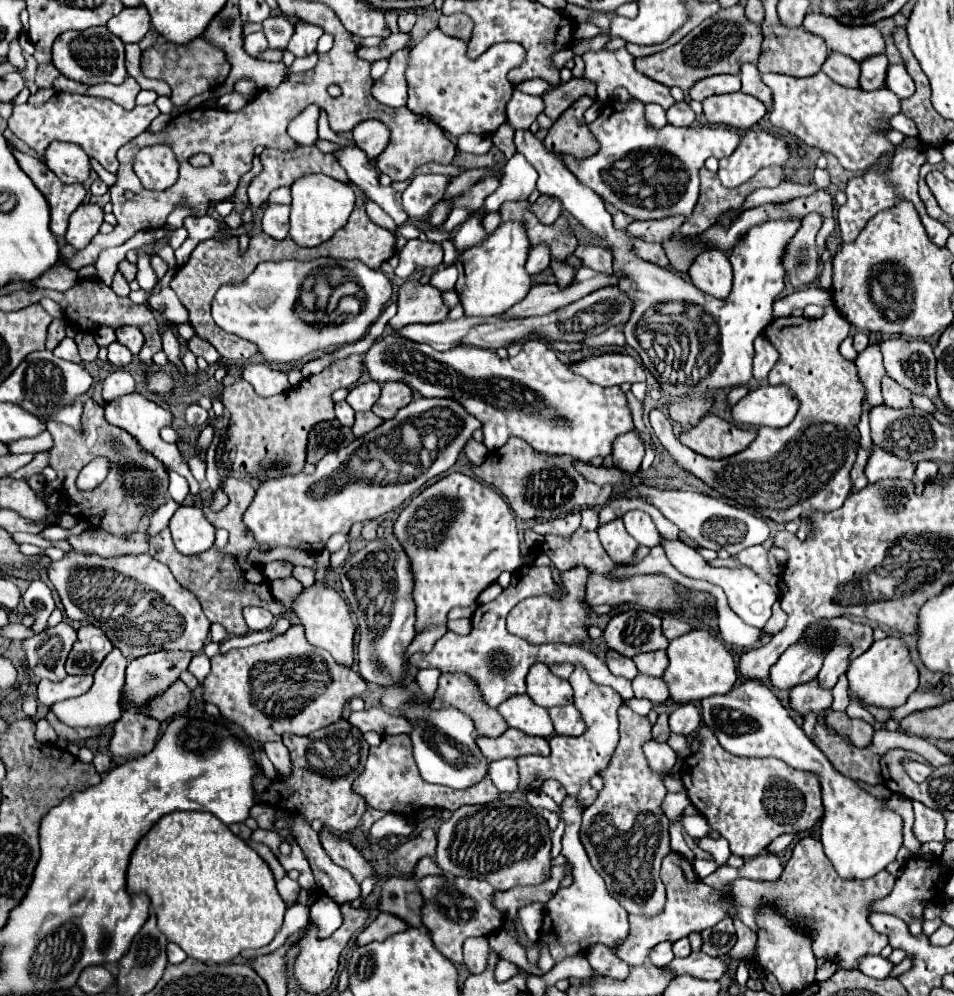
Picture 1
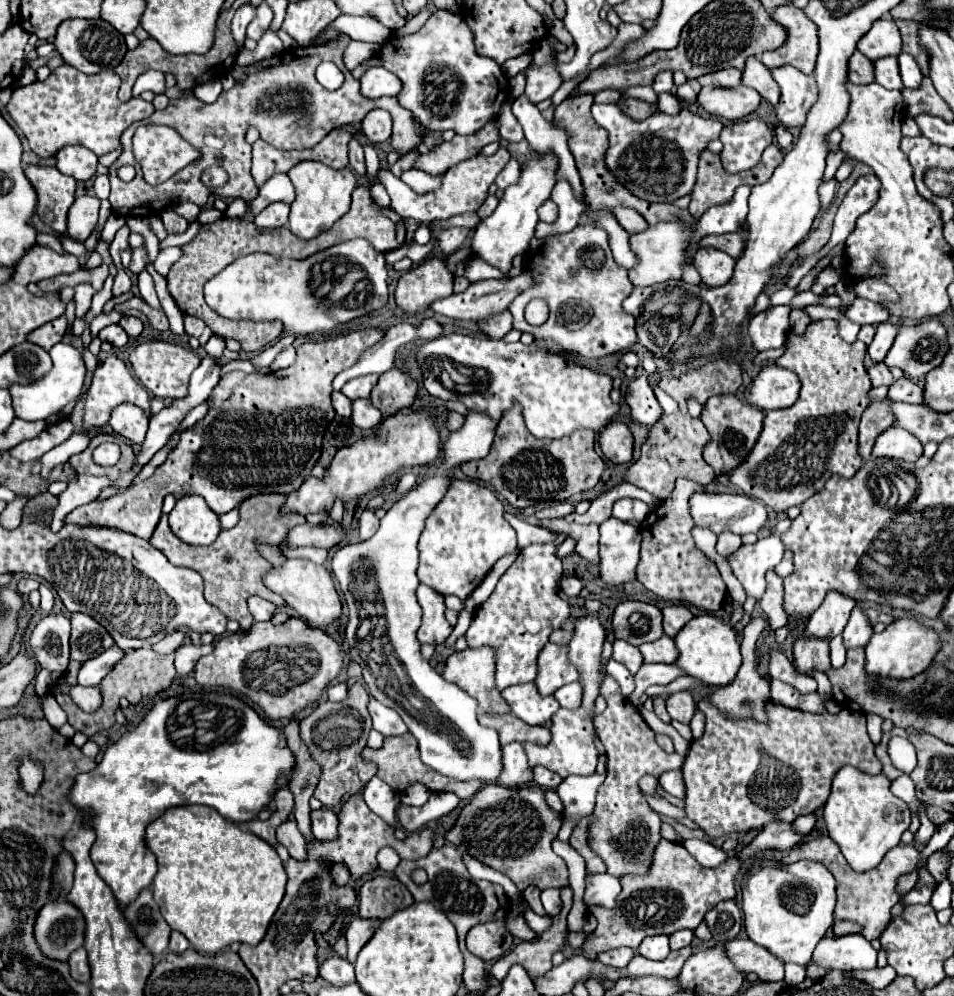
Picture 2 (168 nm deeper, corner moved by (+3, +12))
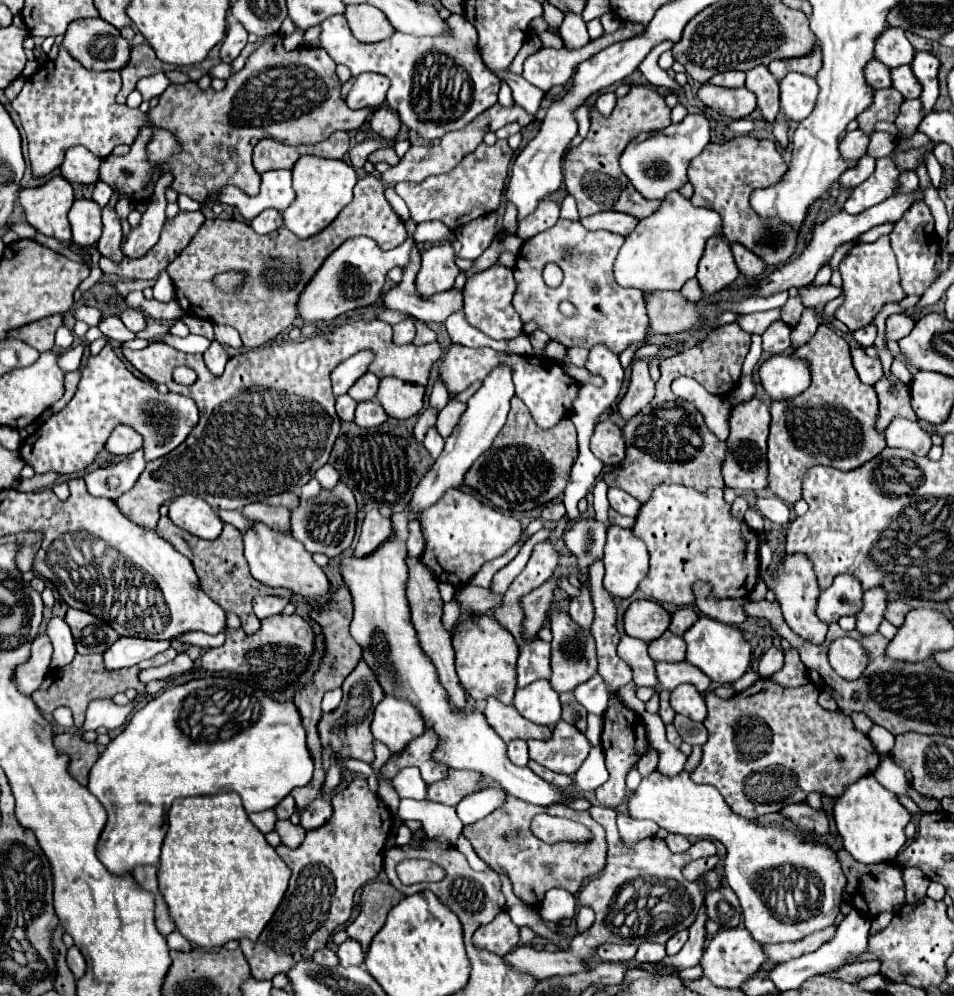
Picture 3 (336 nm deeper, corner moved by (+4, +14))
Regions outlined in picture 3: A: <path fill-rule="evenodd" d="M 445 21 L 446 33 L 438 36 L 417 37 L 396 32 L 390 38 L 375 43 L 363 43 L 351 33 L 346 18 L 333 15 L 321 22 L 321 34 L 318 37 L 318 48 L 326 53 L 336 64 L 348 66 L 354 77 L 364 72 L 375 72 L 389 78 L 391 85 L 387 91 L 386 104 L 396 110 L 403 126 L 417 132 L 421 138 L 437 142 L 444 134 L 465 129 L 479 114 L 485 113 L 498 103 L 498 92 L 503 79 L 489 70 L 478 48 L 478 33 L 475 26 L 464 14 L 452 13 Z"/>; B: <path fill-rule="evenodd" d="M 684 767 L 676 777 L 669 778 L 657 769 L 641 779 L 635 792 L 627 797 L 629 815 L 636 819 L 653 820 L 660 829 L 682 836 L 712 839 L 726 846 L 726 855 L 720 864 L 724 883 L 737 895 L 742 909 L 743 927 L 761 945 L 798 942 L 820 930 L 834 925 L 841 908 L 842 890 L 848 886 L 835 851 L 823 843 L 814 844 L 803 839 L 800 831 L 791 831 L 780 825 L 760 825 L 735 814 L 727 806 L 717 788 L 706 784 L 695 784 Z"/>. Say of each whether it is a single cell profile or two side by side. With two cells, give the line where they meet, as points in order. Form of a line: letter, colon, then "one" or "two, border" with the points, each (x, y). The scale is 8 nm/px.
A: one
B: one

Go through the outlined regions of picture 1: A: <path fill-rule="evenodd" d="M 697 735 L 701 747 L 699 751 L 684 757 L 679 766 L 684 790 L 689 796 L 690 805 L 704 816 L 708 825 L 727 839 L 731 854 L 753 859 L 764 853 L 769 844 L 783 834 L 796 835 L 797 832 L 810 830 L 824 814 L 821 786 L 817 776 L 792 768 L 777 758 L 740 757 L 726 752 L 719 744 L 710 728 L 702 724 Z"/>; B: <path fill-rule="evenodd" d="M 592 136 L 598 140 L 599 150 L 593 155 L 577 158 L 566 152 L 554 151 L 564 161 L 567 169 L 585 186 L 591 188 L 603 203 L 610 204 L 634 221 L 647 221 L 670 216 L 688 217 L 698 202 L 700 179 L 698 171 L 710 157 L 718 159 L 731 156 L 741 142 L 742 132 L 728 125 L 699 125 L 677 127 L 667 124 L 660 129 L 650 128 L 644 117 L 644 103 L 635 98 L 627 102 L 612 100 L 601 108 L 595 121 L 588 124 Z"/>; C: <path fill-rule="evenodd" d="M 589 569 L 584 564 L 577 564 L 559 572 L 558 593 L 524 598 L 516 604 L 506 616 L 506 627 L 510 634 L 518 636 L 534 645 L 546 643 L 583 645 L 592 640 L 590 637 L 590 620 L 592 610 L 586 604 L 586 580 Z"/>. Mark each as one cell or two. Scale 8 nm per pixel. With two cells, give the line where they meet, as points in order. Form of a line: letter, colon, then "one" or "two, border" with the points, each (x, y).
A: one
B: one
C: one

